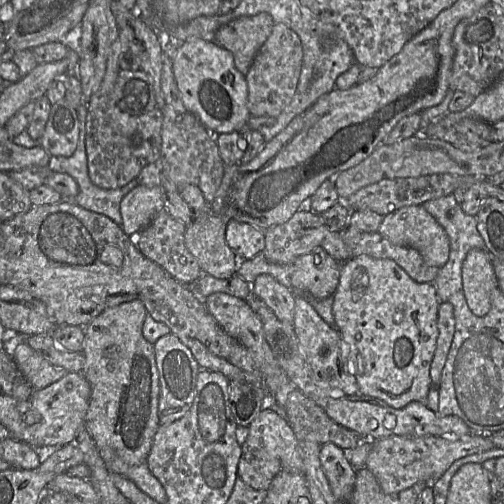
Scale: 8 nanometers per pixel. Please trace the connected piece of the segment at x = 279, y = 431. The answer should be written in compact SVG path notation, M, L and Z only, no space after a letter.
M264 408L248 428L249 434L241 446L237 466L237 475L245 484L254 490L267 490L281 471L304 473L300 442L283 415L271 408Z

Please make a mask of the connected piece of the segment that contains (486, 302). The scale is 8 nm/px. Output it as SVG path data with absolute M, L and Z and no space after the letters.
M471 249L462 264L462 287L471 312L485 316L491 307L491 293L498 288L492 257L486 249Z

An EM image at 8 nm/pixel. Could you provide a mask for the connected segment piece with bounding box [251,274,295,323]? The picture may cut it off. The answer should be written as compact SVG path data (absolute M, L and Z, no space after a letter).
M269 274L258 275L251 287L252 293L261 299L279 320L293 323L295 299L292 291Z

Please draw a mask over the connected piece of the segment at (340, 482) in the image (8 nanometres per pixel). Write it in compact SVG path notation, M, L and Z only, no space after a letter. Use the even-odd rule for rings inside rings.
M333 443L320 446L321 467L335 498L342 503L349 503L354 490L356 469L347 459L347 452Z

